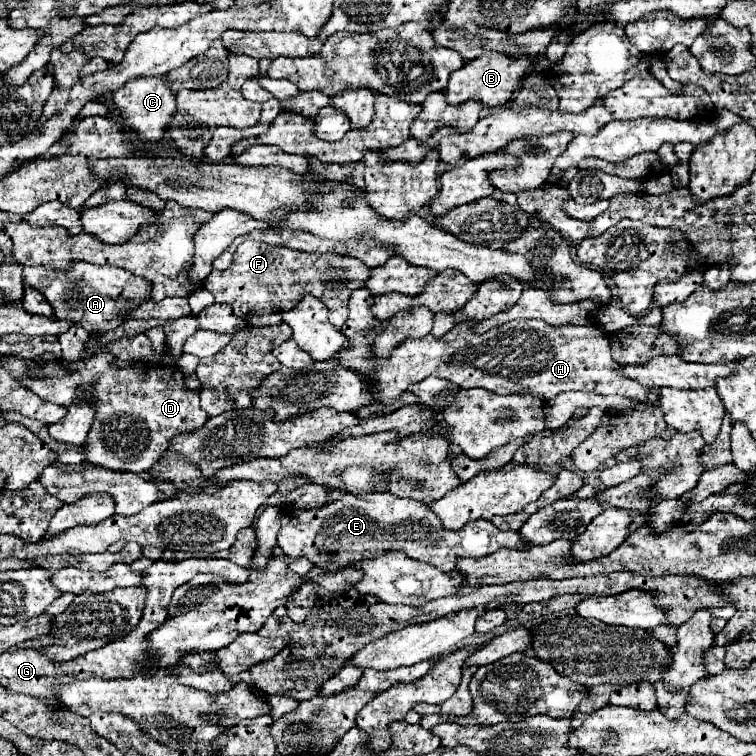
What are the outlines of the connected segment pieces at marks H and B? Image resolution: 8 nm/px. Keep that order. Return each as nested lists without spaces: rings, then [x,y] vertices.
[[[516,320],[508,322],[504,326],[492,328],[484,334],[472,332],[474,322],[460,322],[456,324],[448,334],[436,338],[434,334],[426,334],[424,338],[406,338],[400,342],[388,358],[372,356],[374,366],[370,378],[344,368],[338,360],[326,360],[326,362],[312,362],[304,370],[292,370],[292,368],[280,368],[278,372],[268,374],[258,388],[252,390],[252,406],[258,410],[274,412],[274,422],[286,422],[292,416],[314,412],[324,408],[332,408],[336,412],[356,412],[362,406],[368,404],[384,404],[388,406],[394,402],[402,392],[406,392],[412,384],[436,376],[454,382],[460,388],[484,388],[496,394],[530,394],[538,400],[552,400],[562,392],[592,392],[592,394],[620,394],[628,396],[638,402],[646,402],[646,388],[640,386],[640,382],[634,382],[632,378],[622,374],[620,364],[610,354],[610,340],[598,326],[560,326],[552,328],[546,322],[540,320]]]
[[[486,50],[480,58],[468,60],[460,70],[452,74],[452,78],[448,80],[448,88],[446,88],[448,104],[460,104],[460,102],[466,102],[468,98],[478,98],[486,106],[504,104],[512,98],[512,92],[518,90],[520,80],[528,72],[530,64],[532,60],[524,54],[510,56],[510,54],[500,54],[496,50]]]

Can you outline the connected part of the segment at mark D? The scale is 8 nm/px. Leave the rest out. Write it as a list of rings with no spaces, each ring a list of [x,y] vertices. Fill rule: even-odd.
[[[100,352],[76,362],[44,362],[36,364],[36,372],[30,368],[18,376],[40,398],[60,404],[64,408],[90,404],[96,408],[96,422],[90,428],[84,444],[84,456],[92,464],[104,468],[146,474],[168,448],[174,434],[192,432],[204,426],[208,414],[200,408],[198,392],[186,388],[184,374],[178,366],[132,362],[120,366],[108,352]]]

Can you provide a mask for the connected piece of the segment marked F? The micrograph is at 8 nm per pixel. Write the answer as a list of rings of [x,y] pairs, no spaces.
[[[244,240],[234,252],[232,266],[228,270],[212,270],[204,280],[204,288],[214,294],[216,302],[232,306],[232,312],[242,320],[254,314],[292,310],[306,294],[312,294],[324,302],[330,310],[330,322],[340,328],[348,316],[350,292],[362,288],[368,274],[370,268],[350,256],[308,254],[286,246]]]

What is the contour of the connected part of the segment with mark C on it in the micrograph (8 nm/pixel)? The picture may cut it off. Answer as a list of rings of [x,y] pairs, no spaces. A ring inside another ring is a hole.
[[[166,76],[132,78],[112,94],[112,100],[120,108],[122,128],[136,130],[142,140],[150,142],[158,142],[164,138],[164,128],[170,126],[170,118],[176,112],[176,96],[170,90],[170,82]]]

